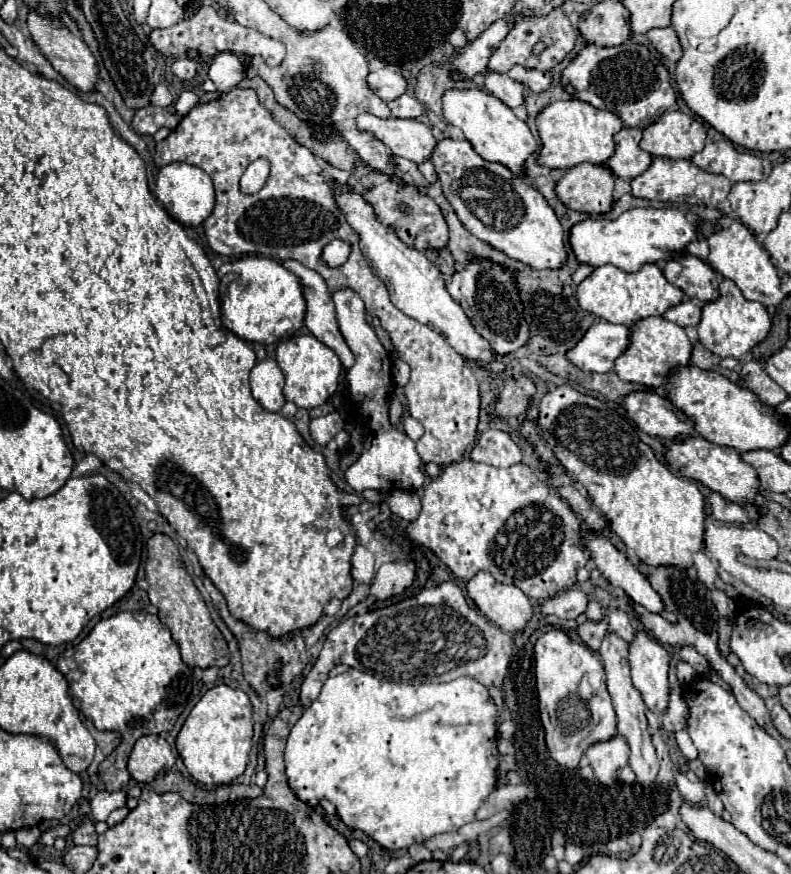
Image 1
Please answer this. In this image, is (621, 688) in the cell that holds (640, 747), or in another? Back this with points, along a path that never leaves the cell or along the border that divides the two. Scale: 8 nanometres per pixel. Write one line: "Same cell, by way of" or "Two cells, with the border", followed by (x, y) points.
Same cell, by way of (628, 717)

